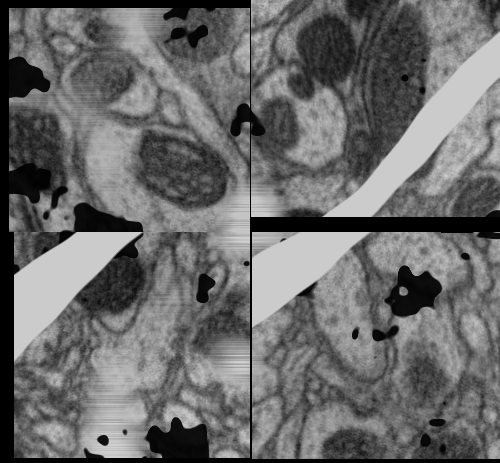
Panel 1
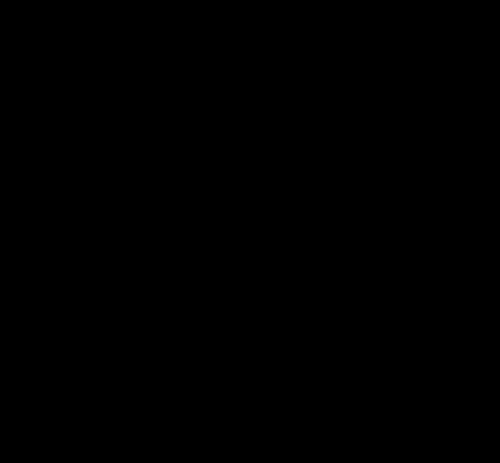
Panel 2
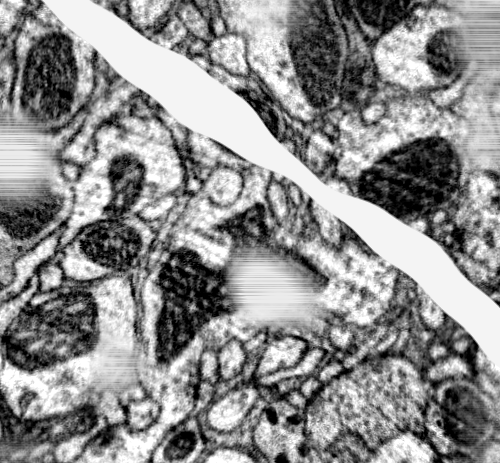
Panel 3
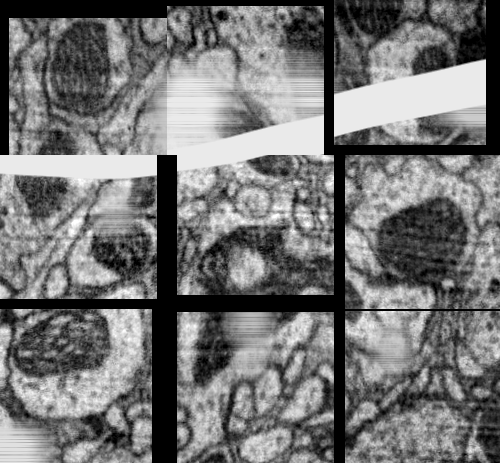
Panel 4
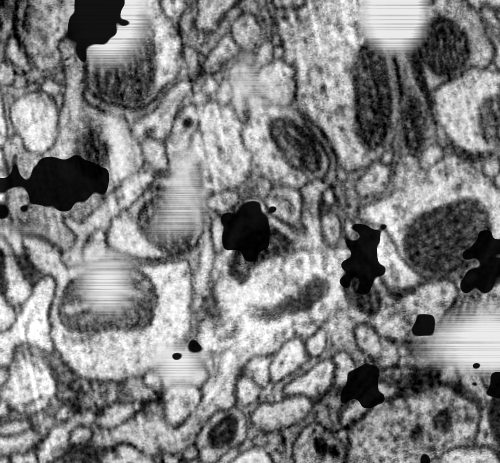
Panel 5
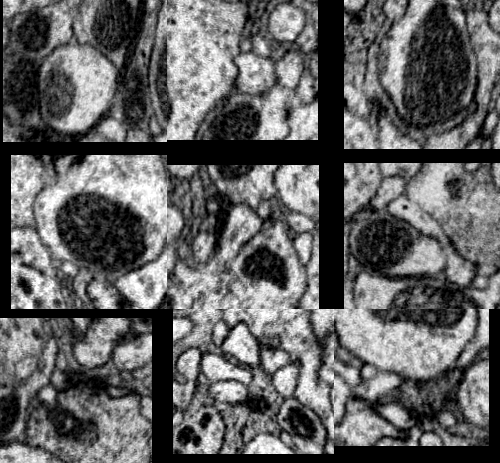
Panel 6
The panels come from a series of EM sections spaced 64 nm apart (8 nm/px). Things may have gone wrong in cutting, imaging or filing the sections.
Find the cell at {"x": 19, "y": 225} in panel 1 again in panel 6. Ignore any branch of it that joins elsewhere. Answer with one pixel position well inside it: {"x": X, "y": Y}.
{"x": 238, "y": 344}

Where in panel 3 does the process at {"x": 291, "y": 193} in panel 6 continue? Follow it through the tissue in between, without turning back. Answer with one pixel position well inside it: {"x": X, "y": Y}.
{"x": 126, "y": 146}

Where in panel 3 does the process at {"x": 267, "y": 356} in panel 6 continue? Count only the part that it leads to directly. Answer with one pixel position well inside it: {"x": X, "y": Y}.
{"x": 208, "y": 368}

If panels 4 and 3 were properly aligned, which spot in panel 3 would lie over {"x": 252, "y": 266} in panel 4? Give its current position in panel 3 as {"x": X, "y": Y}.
{"x": 221, "y": 259}

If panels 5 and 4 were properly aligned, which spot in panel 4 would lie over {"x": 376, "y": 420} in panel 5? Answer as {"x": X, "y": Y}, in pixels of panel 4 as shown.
{"x": 366, "y": 440}

